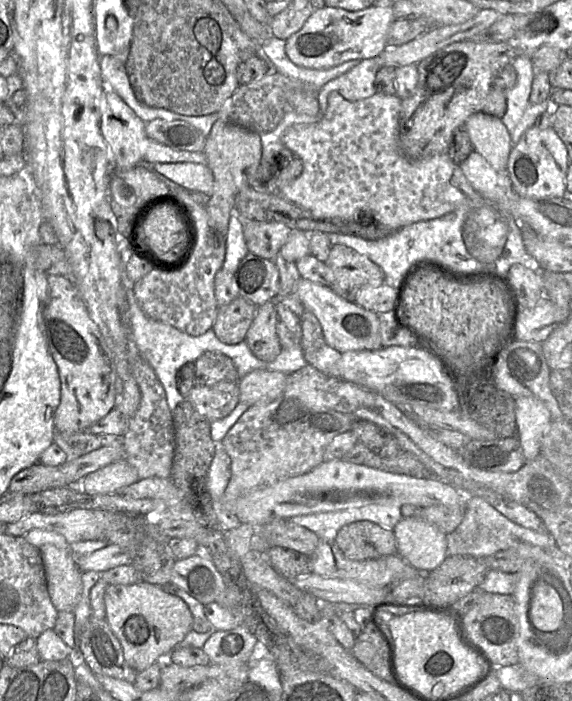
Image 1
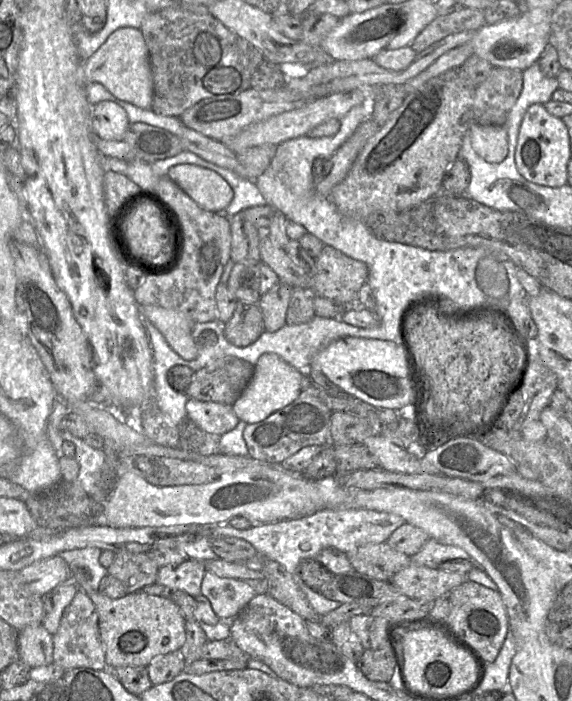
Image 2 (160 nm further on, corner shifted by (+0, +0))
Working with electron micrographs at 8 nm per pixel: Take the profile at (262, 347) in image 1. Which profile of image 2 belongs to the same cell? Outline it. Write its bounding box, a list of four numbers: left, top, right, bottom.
[258,282,292,331]

